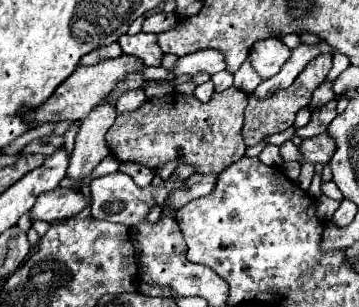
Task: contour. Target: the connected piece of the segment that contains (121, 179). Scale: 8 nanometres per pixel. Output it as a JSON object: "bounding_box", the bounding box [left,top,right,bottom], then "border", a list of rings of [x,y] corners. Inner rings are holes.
{"bounding_box":[90,171,188,227],"border":[[[116,171],[112,175],[94,179],[90,183],[90,199],[92,199],[90,209],[92,209],[92,217],[102,219],[102,221],[110,221],[110,223],[120,223],[120,225],[126,225],[126,227],[136,227],[136,225],[140,225],[146,219],[146,215],[150,213],[150,207],[154,207],[154,205],[158,205],[162,209],[162,215],[174,217],[176,209],[172,209],[168,205],[168,197],[176,189],[188,189],[186,179],[166,179],[158,187],[148,185],[148,187],[140,189],[128,175]]]}

